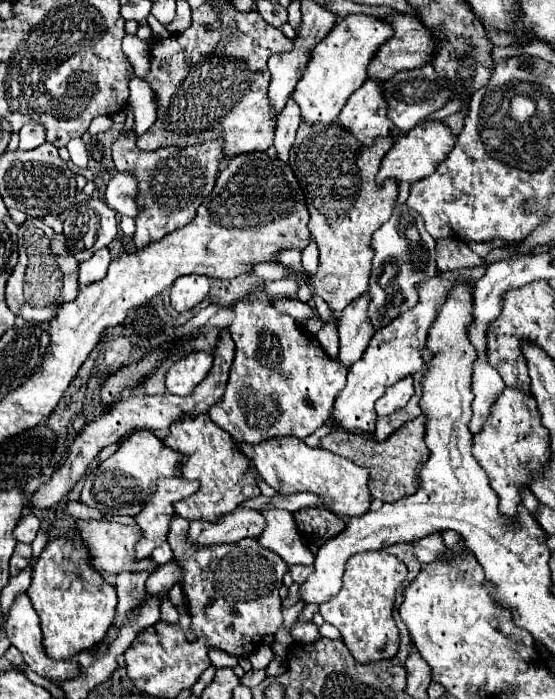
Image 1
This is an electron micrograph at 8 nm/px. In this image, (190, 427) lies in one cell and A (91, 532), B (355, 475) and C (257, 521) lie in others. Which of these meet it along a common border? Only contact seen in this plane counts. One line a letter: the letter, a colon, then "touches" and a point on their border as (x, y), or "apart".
A: apart
B: touches (248, 458)
C: touches (217, 518)

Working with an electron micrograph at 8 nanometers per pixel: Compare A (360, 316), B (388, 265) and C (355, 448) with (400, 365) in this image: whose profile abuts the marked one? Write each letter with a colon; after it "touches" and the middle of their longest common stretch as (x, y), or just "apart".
A: touches (363, 352)
B: touches (410, 307)
C: touches (350, 431)

